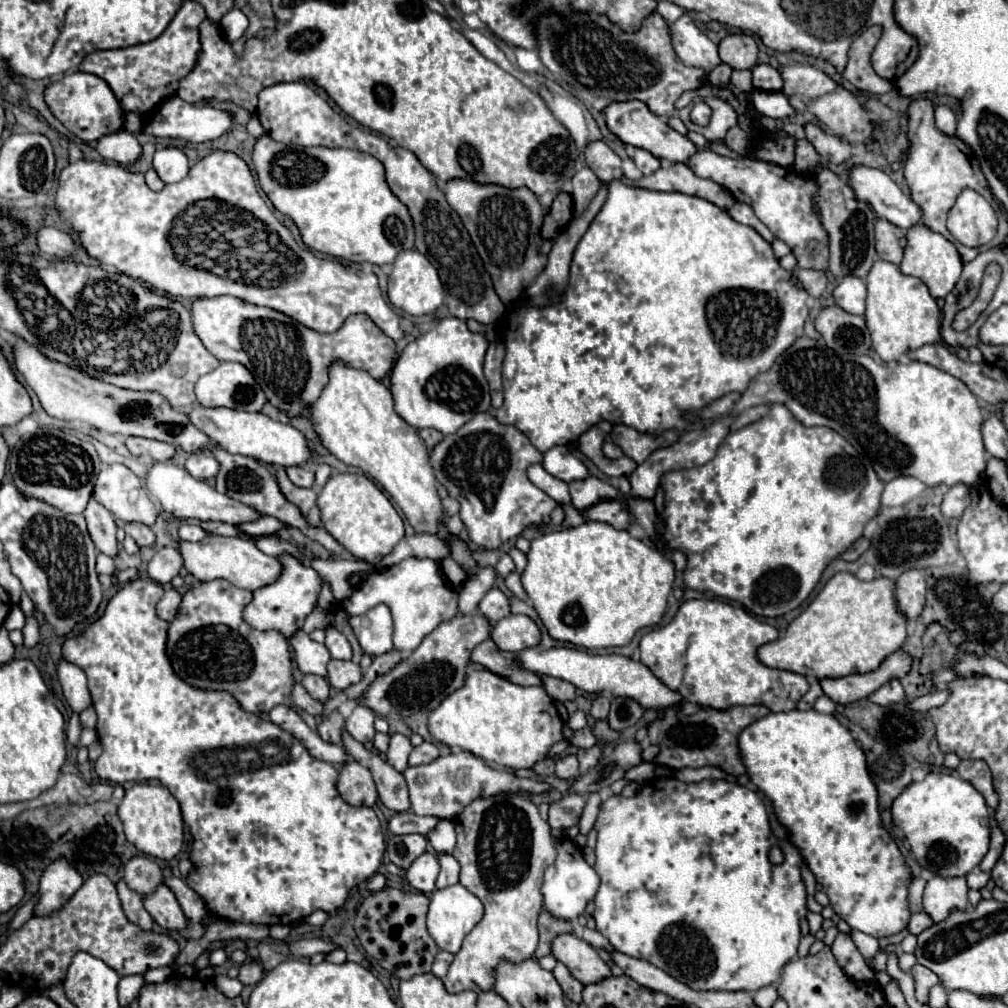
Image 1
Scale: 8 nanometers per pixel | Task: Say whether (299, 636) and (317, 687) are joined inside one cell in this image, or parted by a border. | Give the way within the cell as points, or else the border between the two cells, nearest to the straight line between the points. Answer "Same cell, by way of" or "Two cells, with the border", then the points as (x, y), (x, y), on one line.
Two cells, with the border (301, 675), (313, 674), (320, 675), (321, 677), (326, 678)

